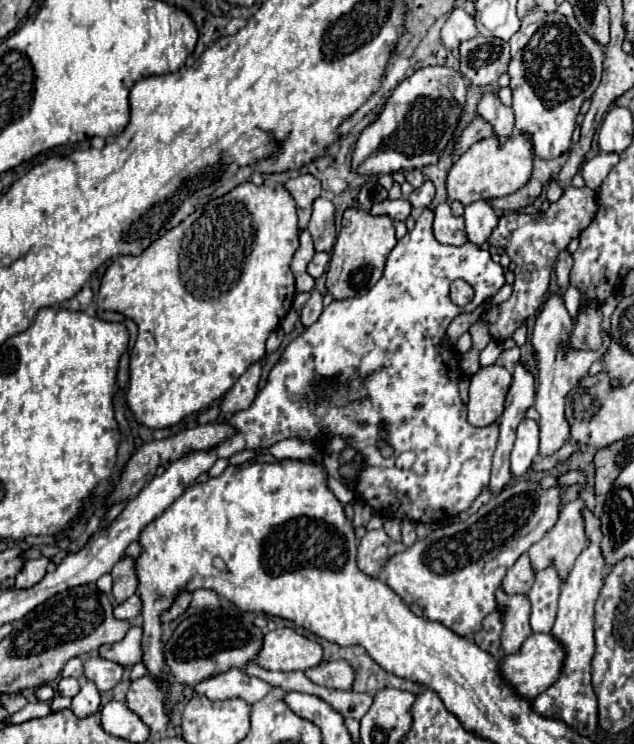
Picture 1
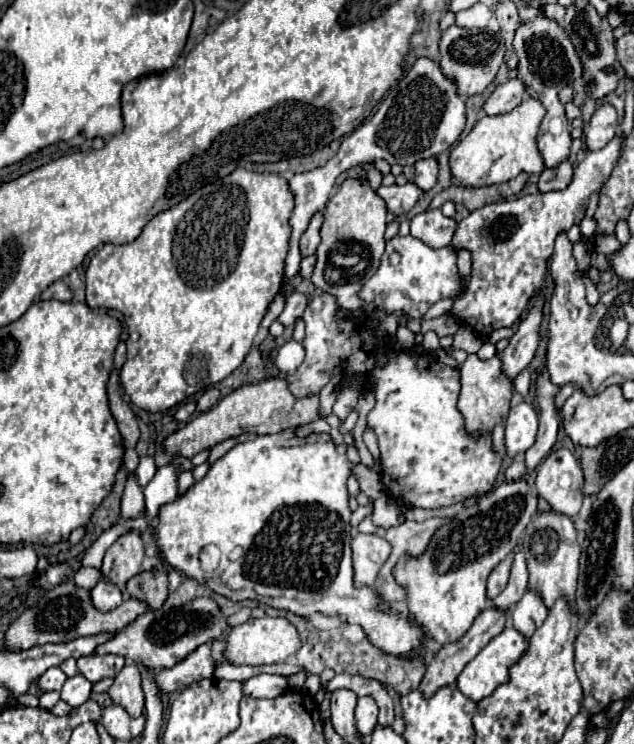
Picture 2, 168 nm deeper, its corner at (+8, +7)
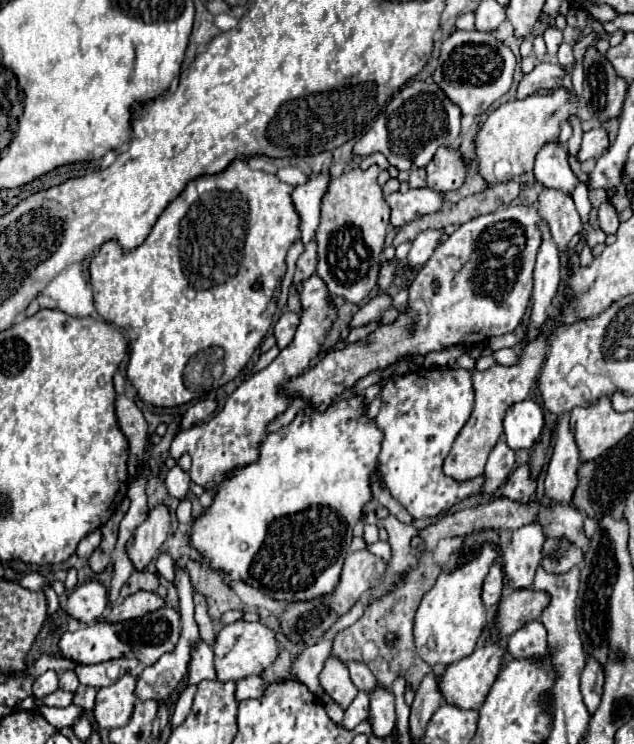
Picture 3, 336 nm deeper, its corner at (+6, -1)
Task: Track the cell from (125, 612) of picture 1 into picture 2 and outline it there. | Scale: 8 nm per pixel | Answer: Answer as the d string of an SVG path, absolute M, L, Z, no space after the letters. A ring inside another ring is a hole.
M101 580L91 588L91 602L97 610L109 612L109 610L117 608L123 602L123 594L115 584Z

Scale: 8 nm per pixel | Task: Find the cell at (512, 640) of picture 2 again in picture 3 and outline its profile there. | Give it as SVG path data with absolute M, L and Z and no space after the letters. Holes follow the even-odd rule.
M493 642L493 644L485 644L485 646L477 648L471 656L449 664L439 680L439 688L443 692L445 702L455 702L455 706L463 706L463 710L481 708L491 686L495 684L495 680L501 672L501 664L505 660L505 654L507 654L507 648L501 642Z

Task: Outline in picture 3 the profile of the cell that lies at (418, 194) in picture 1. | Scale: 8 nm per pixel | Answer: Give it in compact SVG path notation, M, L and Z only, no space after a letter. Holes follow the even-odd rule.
M455 148L439 150L439 154L435 154L435 158L427 164L425 170L427 170L425 186L439 194L459 188L465 178L463 160L459 156L459 150L455 150Z

